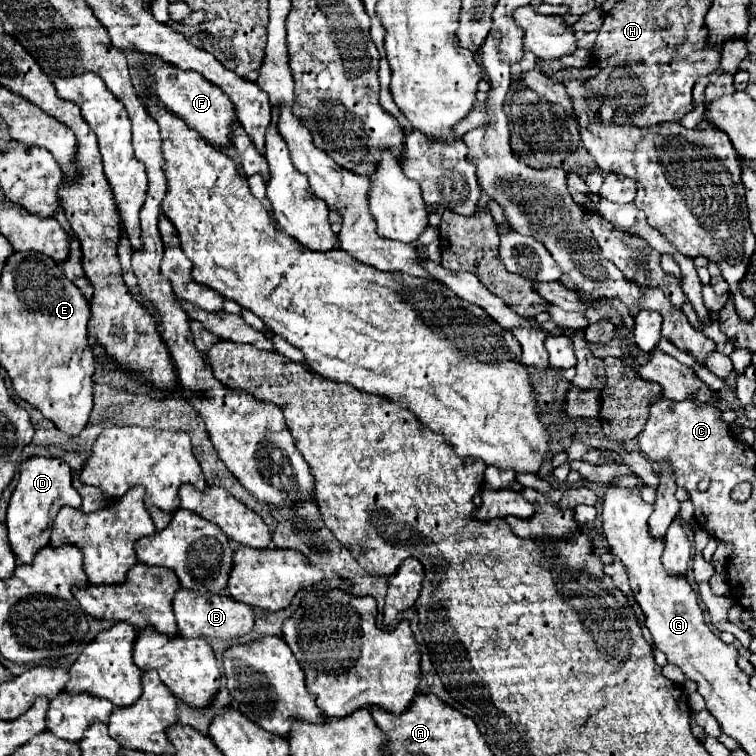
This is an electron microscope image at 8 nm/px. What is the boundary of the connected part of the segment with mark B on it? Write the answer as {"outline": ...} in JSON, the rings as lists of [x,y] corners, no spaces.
{"outline":[[[180,588],[174,596],[174,614],[178,622],[178,634],[184,638],[222,638],[222,640],[232,640],[238,636],[244,636],[252,630],[254,624],[254,612],[248,604],[236,602],[230,596],[204,596],[200,592],[192,592],[188,588]]]}

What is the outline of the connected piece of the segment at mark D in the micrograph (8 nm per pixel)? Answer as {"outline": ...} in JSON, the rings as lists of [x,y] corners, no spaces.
{"outline":[[[32,456],[24,460],[20,466],[20,478],[12,492],[6,516],[10,548],[20,562],[30,564],[34,554],[40,548],[48,546],[50,526],[54,522],[54,516],[58,514],[58,508],[62,508],[64,504],[72,508],[80,506],[80,494],[72,486],[70,466],[60,458],[46,458],[46,456]]]}

